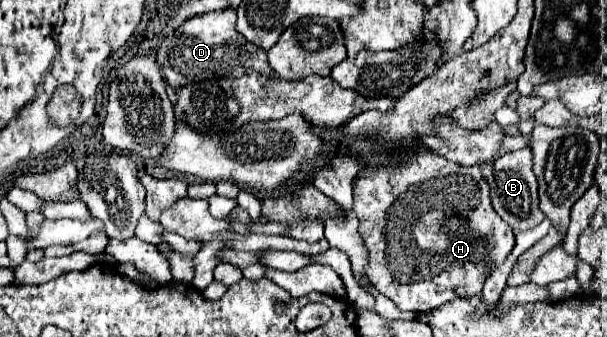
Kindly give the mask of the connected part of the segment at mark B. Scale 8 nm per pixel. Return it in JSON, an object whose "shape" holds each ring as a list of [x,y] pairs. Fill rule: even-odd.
{"shape":[[[522,148],[516,152],[506,152],[494,162],[492,176],[488,176],[488,186],[490,186],[490,198],[492,206],[498,212],[498,216],[510,224],[514,230],[528,230],[538,226],[544,220],[544,212],[540,210],[540,200],[538,200],[538,182],[534,176],[534,160],[532,160],[532,150]]]}

